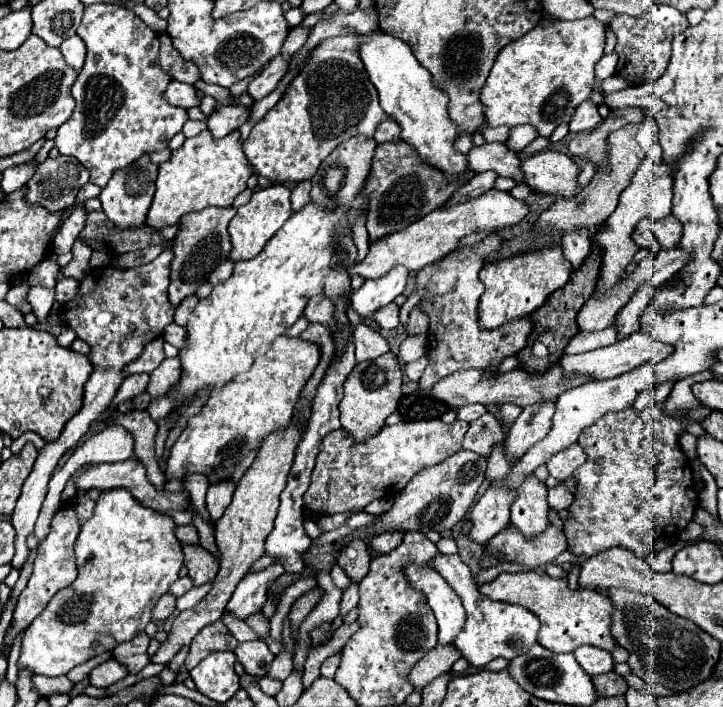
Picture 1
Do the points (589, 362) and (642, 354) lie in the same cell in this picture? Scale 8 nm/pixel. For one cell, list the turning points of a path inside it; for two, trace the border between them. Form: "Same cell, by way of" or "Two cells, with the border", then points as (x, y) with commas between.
Same cell, by way of (616, 359)

